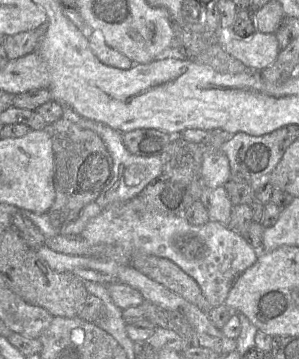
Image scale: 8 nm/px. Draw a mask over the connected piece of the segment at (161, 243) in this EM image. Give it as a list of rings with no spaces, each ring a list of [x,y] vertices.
[[[129,202],[102,209],[79,236],[90,244],[110,244],[131,253],[171,260],[197,282],[212,307],[225,303],[236,280],[259,257],[259,252],[242,236],[220,222],[209,220],[204,225],[192,225],[183,216],[135,211]]]

